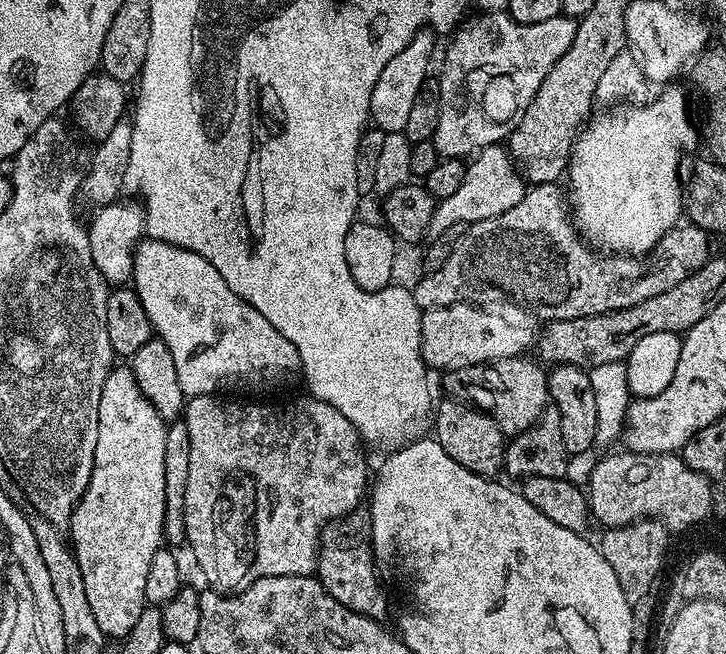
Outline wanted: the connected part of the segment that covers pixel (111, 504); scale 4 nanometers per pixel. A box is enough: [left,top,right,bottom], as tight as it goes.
[70,367,166,638]

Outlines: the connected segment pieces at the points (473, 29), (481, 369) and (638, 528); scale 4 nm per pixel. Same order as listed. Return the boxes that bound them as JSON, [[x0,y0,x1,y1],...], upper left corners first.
[[431,11,577,158],[454,355,550,437],[598,520,669,604]]

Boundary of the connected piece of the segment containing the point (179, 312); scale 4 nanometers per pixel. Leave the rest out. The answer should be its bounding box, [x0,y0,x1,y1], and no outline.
[132,238,300,397]

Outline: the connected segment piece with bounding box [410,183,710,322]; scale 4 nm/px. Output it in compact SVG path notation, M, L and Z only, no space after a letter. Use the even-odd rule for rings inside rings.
M559 183L533 184L512 209L497 217L467 225L450 258L446 258L438 270L421 275L416 289L410 292L412 301L421 310L445 308L451 304L480 306L485 303L487 296L495 294L496 288L501 288L510 299L525 304L543 322L569 320L638 306L646 302L646 298L666 294L666 290L674 290L678 282L697 272L710 259L709 233L691 222L685 223L685 228L673 228L652 247L651 252L643 256L601 254L589 247L577 232L573 217L566 207L565 193L564 196L560 193L560 187Z

